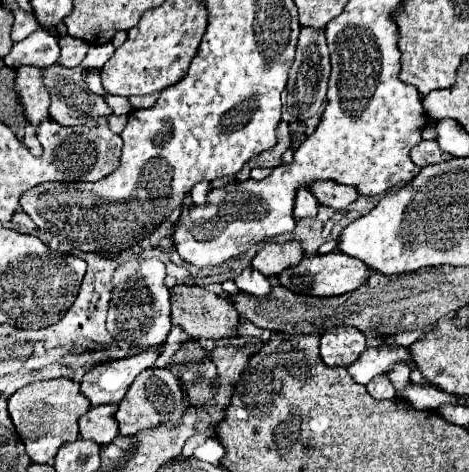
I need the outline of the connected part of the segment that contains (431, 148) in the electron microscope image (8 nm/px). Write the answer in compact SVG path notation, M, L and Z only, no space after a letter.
M421 140L421 144L417 144L411 152L411 160L419 166L419 168L425 168L429 164L439 164L439 162L445 162L445 160L451 160L451 156L447 152L443 152L437 142L431 142L431 140Z

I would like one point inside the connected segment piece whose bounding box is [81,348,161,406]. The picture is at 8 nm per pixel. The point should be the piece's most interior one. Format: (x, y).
(107, 382)

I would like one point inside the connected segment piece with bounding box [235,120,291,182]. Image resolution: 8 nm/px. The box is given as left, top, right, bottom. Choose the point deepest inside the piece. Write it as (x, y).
(270, 158)

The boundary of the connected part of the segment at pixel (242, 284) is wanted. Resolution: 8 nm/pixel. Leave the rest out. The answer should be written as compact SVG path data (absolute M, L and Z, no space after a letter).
M247 266L237 278L235 278L237 288L245 288L245 292L251 292L253 296L265 296L271 288L269 280L265 276L261 276L259 272L255 272L251 266Z

